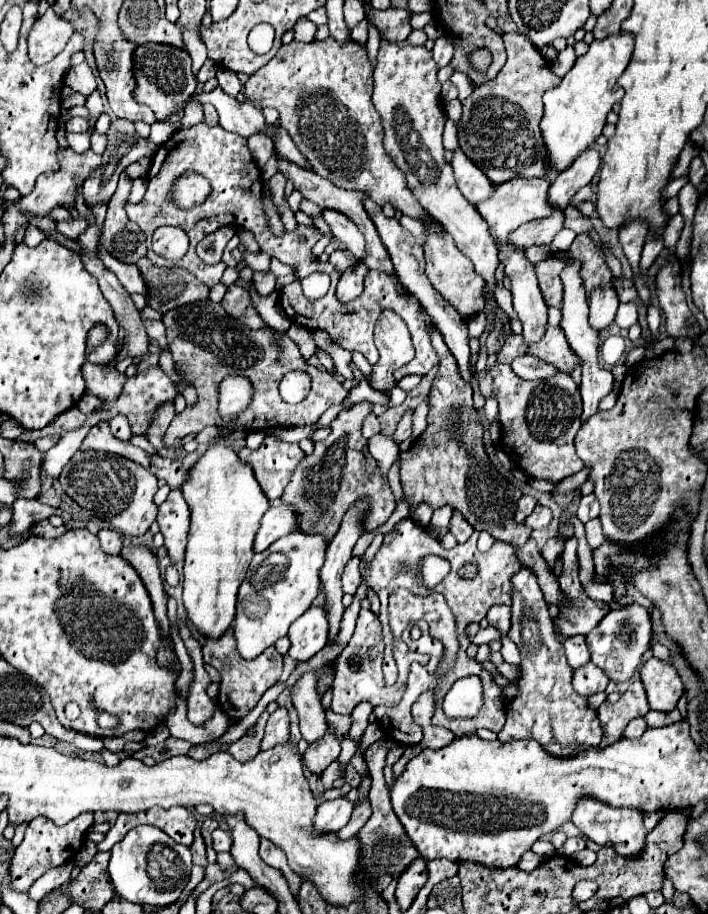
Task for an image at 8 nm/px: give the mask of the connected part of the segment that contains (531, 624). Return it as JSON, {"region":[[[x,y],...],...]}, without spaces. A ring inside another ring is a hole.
{"region":[[[522,568],[514,574],[512,584],[512,628],[508,638],[520,648],[522,678],[518,680],[518,696],[512,700],[512,712],[506,718],[498,740],[532,738],[554,756],[572,756],[584,748],[598,746],[602,740],[602,726],[596,710],[592,710],[586,698],[578,696],[572,688],[572,668],[564,656],[562,644],[554,638],[554,622],[536,576],[528,568]]]}

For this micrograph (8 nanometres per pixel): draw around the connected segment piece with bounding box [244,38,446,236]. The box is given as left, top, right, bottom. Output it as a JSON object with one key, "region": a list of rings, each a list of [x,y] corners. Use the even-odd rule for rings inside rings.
{"region":[[[334,38],[312,40],[312,42],[292,40],[290,44],[282,44],[278,54],[266,66],[262,66],[256,74],[248,78],[248,82],[244,84],[244,94],[246,94],[246,100],[258,108],[272,106],[278,110],[280,126],[288,130],[288,134],[292,136],[300,152],[306,156],[312,170],[318,172],[322,178],[330,180],[338,188],[368,192],[376,204],[380,206],[392,204],[398,212],[410,218],[422,220],[428,226],[428,230],[434,232],[436,236],[446,234],[446,230],[442,230],[442,224],[438,224],[438,220],[434,220],[418,204],[418,200],[414,200],[414,194],[406,188],[404,174],[396,168],[392,158],[384,152],[384,146],[382,146],[384,132],[382,132],[380,116],[370,100],[372,64],[368,60],[364,46],[354,44],[354,42],[346,46],[338,46]]]}

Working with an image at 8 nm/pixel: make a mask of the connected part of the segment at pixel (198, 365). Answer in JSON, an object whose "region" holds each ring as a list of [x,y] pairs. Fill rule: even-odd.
{"region":[[[210,298],[208,300],[200,300],[200,302],[194,302],[194,304],[186,304],[182,308],[176,308],[176,310],[170,310],[168,314],[164,314],[162,318],[164,326],[166,326],[166,332],[168,332],[168,348],[170,348],[170,354],[174,358],[174,364],[186,364],[186,368],[190,368],[190,380],[194,380],[194,388],[198,392],[198,402],[192,404],[192,406],[186,406],[184,412],[180,412],[178,416],[174,416],[172,424],[168,426],[162,442],[166,448],[172,448],[176,446],[184,436],[188,434],[198,434],[200,430],[204,430],[206,426],[214,426],[218,424],[218,384],[224,376],[228,374],[242,374],[242,376],[248,376],[254,384],[254,398],[248,406],[250,414],[254,414],[254,418],[246,418],[246,414],[242,414],[244,418],[238,418],[238,424],[242,424],[248,432],[252,430],[270,430],[270,428],[278,428],[278,426],[306,426],[306,424],[314,424],[326,408],[330,408],[332,404],[338,404],[342,402],[346,396],[348,396],[348,390],[332,376],[328,374],[326,370],[318,370],[316,366],[310,366],[302,354],[300,354],[300,348],[294,340],[290,340],[288,336],[284,336],[280,342],[276,342],[276,338],[266,332],[266,330],[250,330],[248,326],[240,324],[238,320],[230,318],[220,304],[212,302]],[[290,370],[306,370],[310,376],[312,376],[312,390],[310,394],[300,402],[300,404],[286,404],[280,394],[278,394],[278,384],[282,380],[282,376]]]}

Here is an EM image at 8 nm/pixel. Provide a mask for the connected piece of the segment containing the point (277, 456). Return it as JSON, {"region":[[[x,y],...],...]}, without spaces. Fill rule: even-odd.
{"region":[[[266,436],[258,450],[250,452],[248,448],[242,448],[238,454],[244,462],[252,464],[254,474],[270,500],[282,496],[294,468],[306,456],[298,444],[288,444],[274,436]]]}

